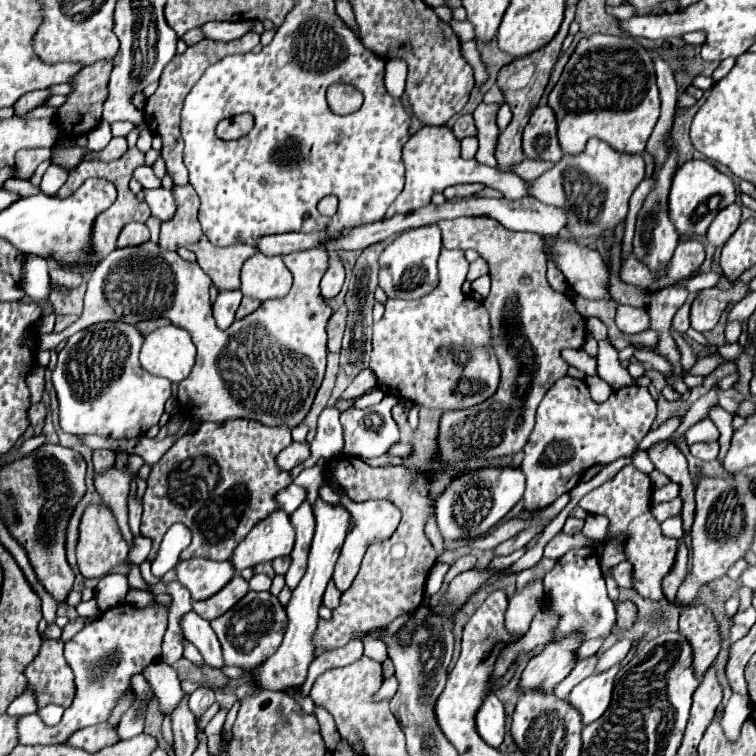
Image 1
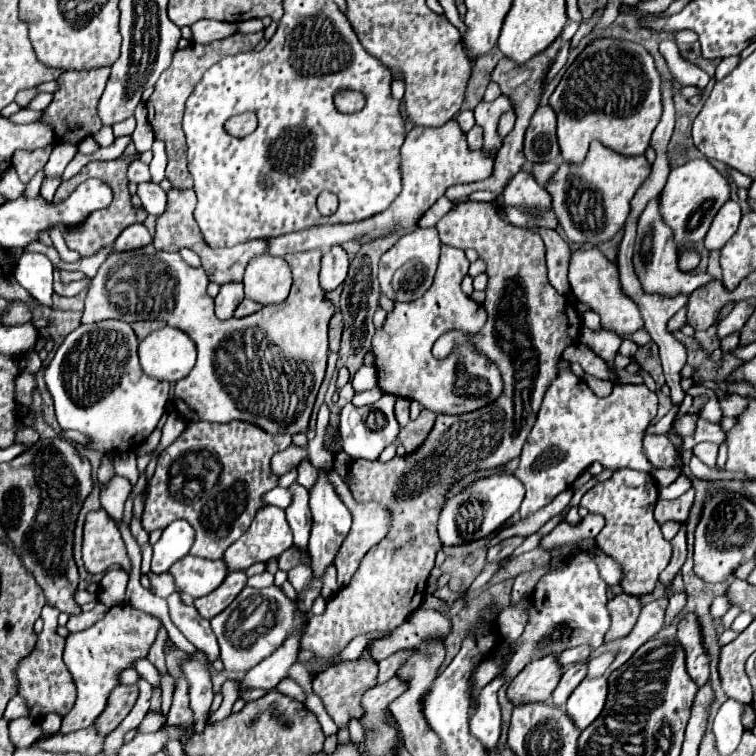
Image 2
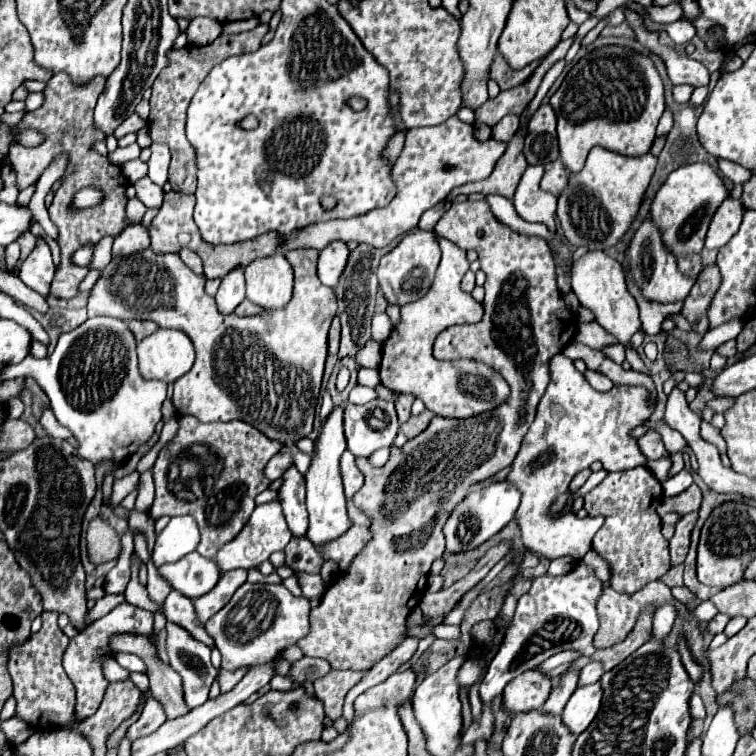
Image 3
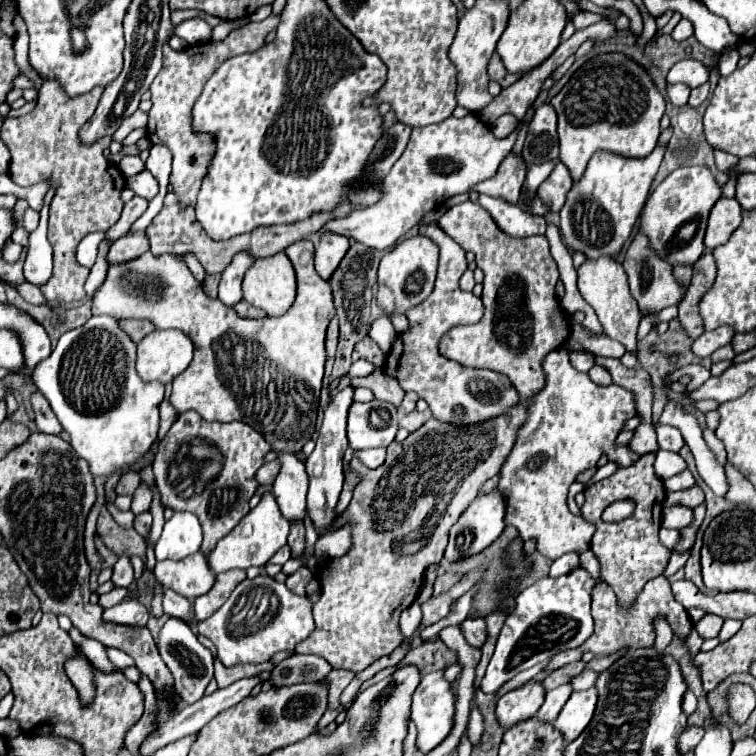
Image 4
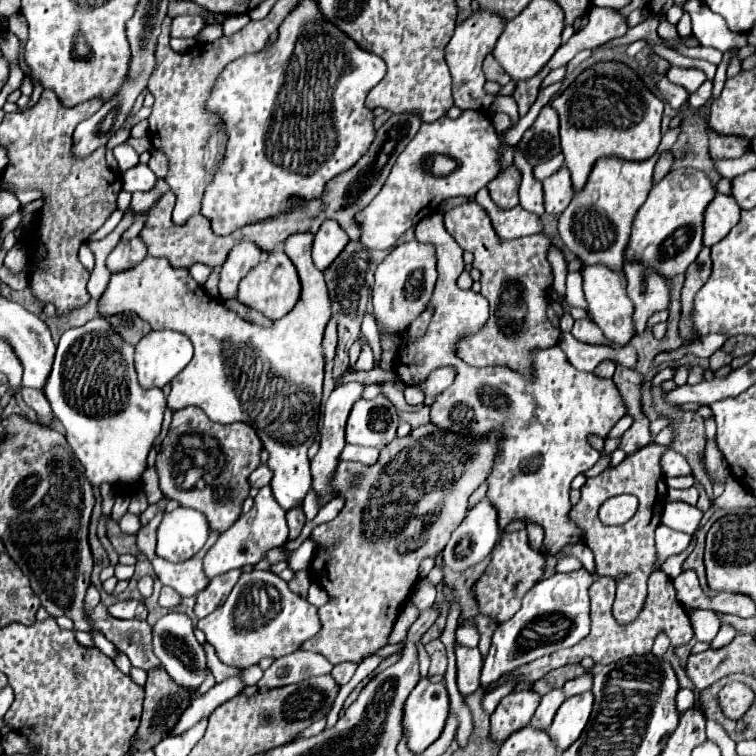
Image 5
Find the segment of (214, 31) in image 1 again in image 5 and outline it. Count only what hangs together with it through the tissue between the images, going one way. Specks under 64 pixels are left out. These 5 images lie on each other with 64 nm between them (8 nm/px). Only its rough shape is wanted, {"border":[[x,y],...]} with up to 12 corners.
{"border":[[178,16],[170,24],[170,36],[196,38],[204,28],[198,16]]}

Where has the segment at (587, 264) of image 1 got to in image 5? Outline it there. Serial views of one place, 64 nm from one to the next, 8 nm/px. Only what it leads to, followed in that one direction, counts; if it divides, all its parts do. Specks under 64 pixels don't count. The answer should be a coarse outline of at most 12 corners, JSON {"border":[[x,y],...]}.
{"border":[[582,270],[590,318],[608,342],[634,336],[624,274]]}

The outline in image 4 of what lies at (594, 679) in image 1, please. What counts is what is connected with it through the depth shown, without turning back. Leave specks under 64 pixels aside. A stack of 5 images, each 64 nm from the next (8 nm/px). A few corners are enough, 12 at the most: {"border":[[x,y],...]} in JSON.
{"border":[[596,688],[572,692],[554,720],[564,744],[588,726]]}

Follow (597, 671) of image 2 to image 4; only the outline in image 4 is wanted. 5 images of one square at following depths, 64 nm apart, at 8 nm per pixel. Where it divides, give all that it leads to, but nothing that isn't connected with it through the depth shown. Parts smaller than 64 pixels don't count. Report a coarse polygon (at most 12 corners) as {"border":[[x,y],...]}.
{"border":[[584,670],[572,678],[572,690],[592,688],[598,674]]}

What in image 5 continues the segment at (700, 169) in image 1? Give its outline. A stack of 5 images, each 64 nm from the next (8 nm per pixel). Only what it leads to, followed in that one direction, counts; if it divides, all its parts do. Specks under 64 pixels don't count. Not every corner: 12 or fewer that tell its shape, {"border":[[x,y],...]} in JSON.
{"border":[[696,168],[652,186],[624,260],[672,280],[702,248],[714,186]]}

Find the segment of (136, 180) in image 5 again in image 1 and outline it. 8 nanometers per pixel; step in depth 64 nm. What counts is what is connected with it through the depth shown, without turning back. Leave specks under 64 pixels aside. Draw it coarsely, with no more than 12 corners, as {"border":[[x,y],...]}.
{"border":[[142,188],[152,216],[170,220],[174,198],[164,188]]}

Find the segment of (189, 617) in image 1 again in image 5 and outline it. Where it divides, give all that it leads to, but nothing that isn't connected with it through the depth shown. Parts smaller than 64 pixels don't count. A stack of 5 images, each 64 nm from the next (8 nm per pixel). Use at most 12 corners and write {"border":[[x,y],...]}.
{"border":[[162,586],[160,606],[174,608],[180,604],[178,592],[170,586]]}

